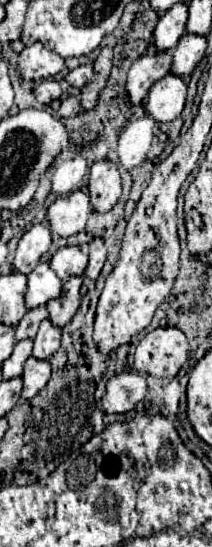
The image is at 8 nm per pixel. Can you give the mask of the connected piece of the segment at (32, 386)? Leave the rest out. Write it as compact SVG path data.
M29 357L25 361L25 367L23 367L23 377L21 377L23 379L23 391L21 391L21 397L25 397L25 399L35 397L47 385L49 377L51 377L49 361Z

